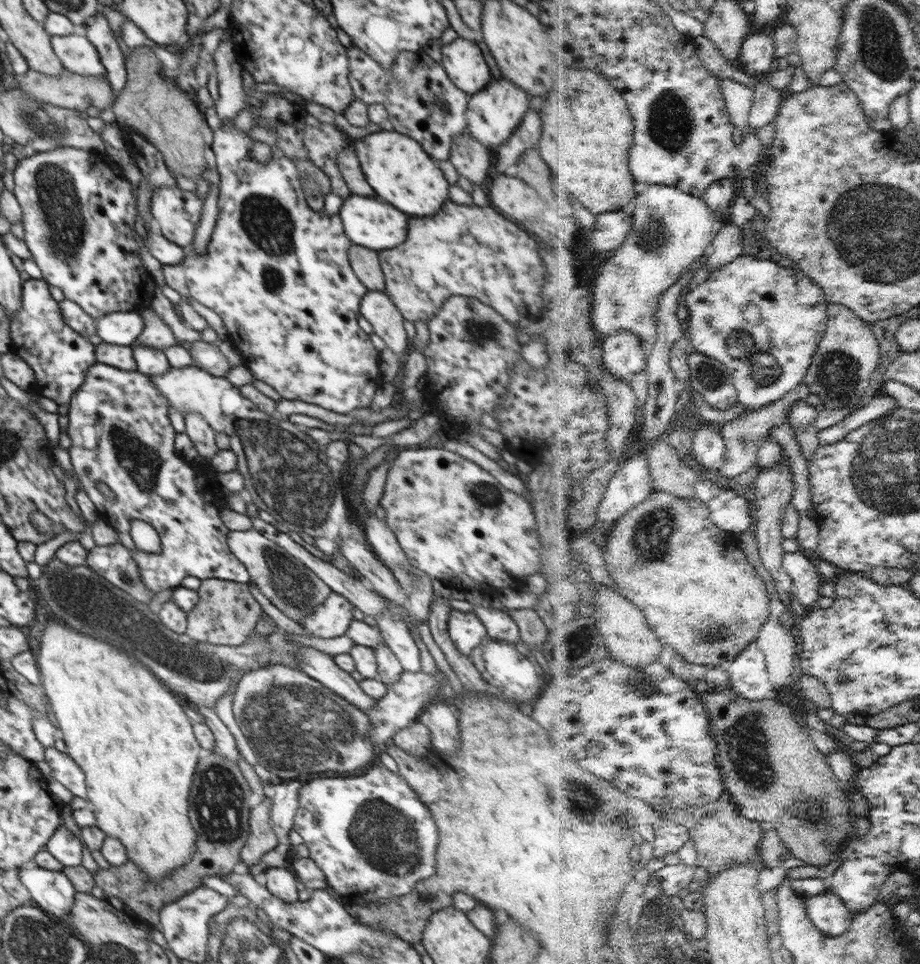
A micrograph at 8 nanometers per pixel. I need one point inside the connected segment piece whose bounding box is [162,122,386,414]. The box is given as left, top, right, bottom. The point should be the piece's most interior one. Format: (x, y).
(301, 336)

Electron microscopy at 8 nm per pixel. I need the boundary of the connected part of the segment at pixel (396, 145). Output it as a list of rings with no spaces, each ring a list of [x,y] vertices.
[[[384,127],[375,129],[355,143],[354,151],[362,164],[362,172],[368,184],[380,198],[398,210],[412,216],[432,216],[448,200],[448,182],[442,176],[442,170],[432,162],[432,158],[416,140],[392,130],[380,130],[384,130]]]

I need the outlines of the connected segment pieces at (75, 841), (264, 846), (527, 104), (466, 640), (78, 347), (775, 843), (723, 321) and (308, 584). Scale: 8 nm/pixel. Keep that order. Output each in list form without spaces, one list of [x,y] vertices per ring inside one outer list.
[[[63,824],[54,831],[45,848],[64,867],[75,867],[82,862],[82,842]]]
[[[266,796],[249,814],[250,834],[241,850],[241,866],[248,868],[261,861],[262,856],[275,849],[279,840],[271,826],[271,800]]]
[[[492,77],[488,87],[469,96],[467,126],[464,132],[474,137],[488,149],[495,150],[510,138],[524,119],[526,112],[528,112],[527,110],[534,105],[536,104],[528,96],[528,93],[514,85],[514,82],[508,81],[504,77],[500,78],[500,80],[495,80]]]
[[[450,612],[447,631],[456,648],[466,655],[470,655],[487,636],[486,627],[473,612]]]
[[[29,279],[23,281],[21,290],[22,304],[13,316],[10,325],[10,339],[12,351],[28,363],[35,374],[35,384],[40,388],[40,394],[51,398],[59,405],[68,405],[71,396],[84,384],[87,372],[91,366],[97,363],[94,344],[72,330],[64,320],[59,302],[56,301],[48,289],[48,283],[44,279]]]
[[[776,828],[765,833],[761,844],[761,861],[769,868],[784,866],[784,868],[788,869],[796,868],[796,866],[806,866],[806,862],[795,856],[789,849],[789,845],[785,843],[781,833]]]
[[[742,255],[732,264],[711,272],[707,281],[693,288],[687,301],[691,343],[697,351],[718,358],[734,373],[739,402],[758,410],[782,400],[805,382],[822,340],[829,330],[829,297],[825,289],[797,266],[780,266],[775,259],[762,260]]]
[[[254,528],[246,530],[246,532],[230,531],[228,547],[246,568],[250,584],[256,585],[284,616],[296,622],[300,622],[304,616],[310,616],[312,612],[316,612],[314,608],[322,606],[326,602],[328,594],[332,592],[331,588],[300,560],[286,553],[278,544],[260,535]]]

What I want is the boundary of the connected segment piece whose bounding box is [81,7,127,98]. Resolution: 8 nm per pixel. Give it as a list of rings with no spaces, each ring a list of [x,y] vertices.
[[[101,7],[97,10],[97,15],[85,24],[81,32],[96,47],[100,62],[106,68],[105,76],[108,83],[118,98],[127,82],[123,45],[109,27]]]

